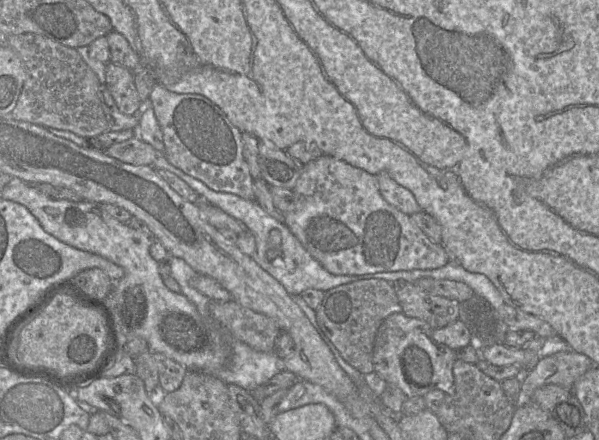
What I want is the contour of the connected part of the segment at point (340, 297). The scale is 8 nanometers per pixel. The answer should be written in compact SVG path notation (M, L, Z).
M363 279L327 290L316 312L318 325L342 358L363 375L373 372L373 349L378 329L393 313L402 312L392 283L383 279Z

